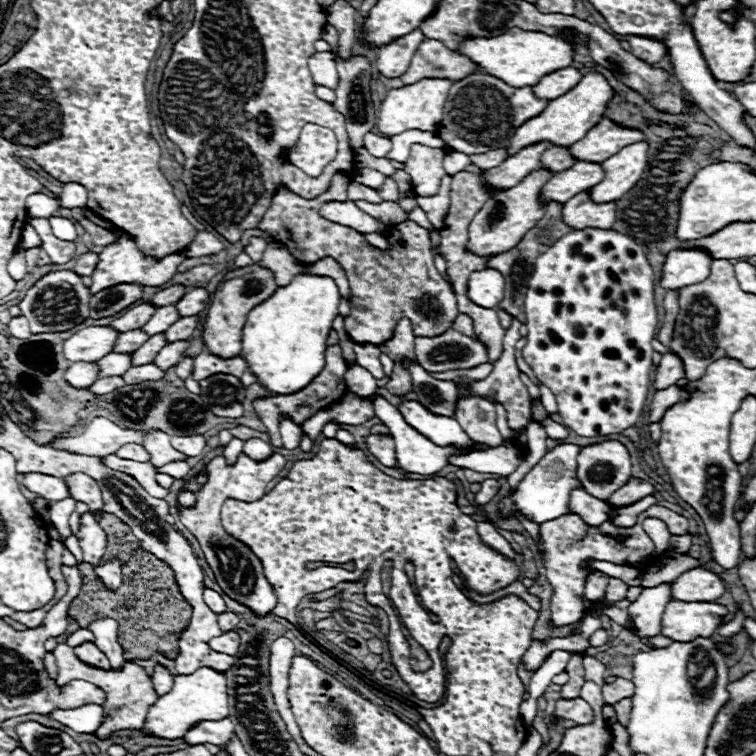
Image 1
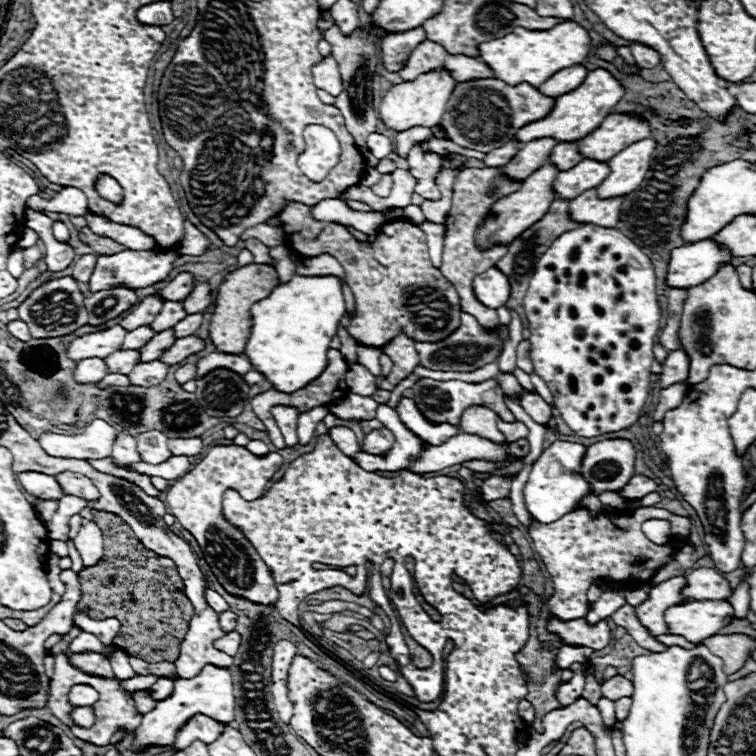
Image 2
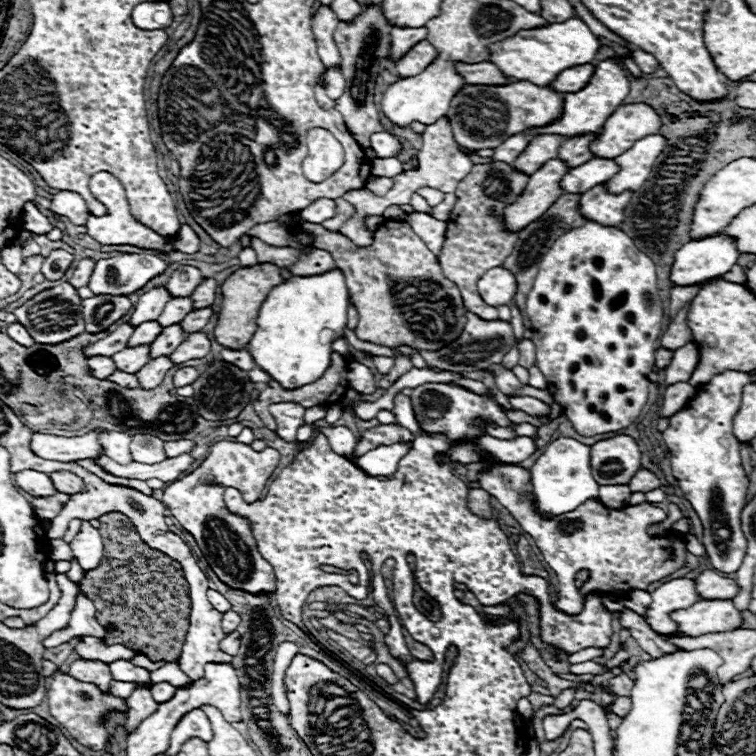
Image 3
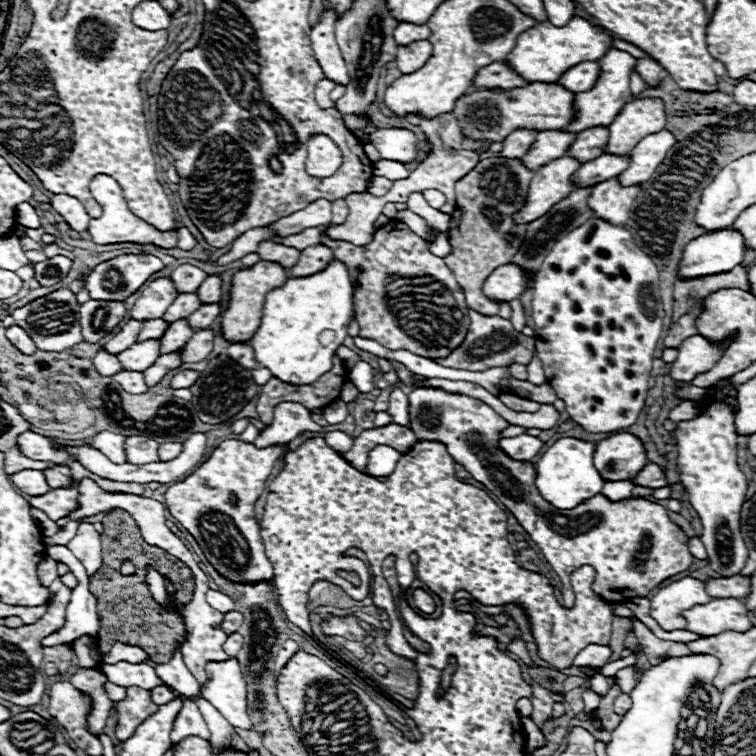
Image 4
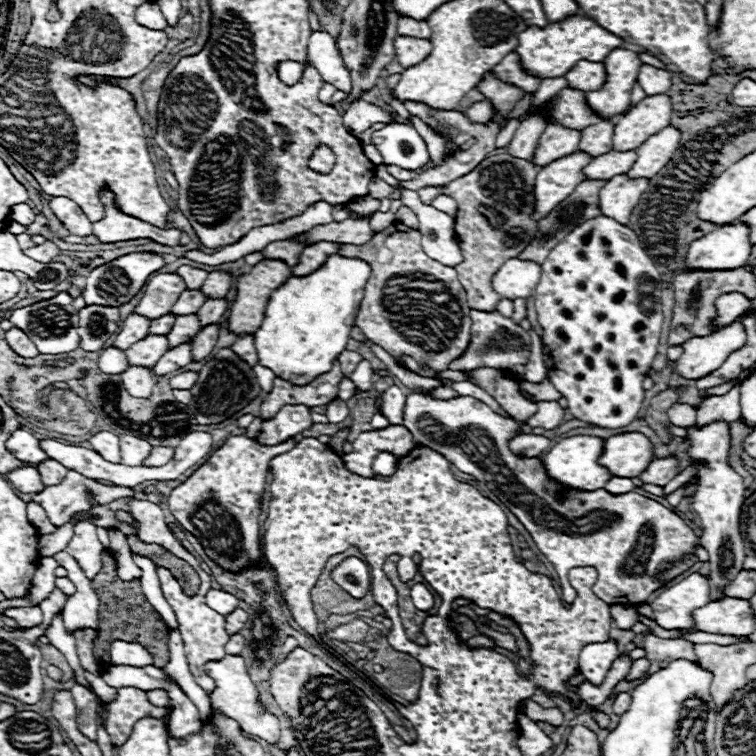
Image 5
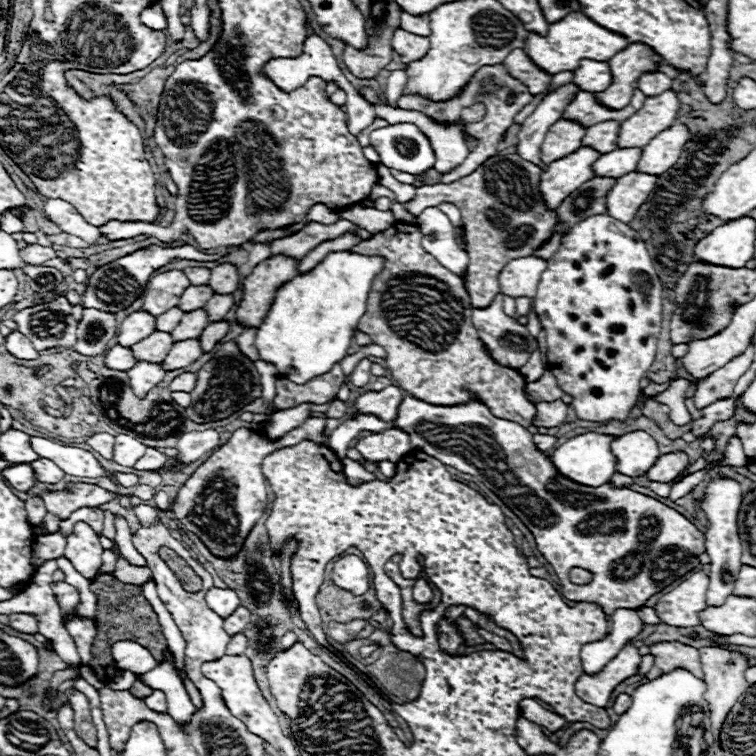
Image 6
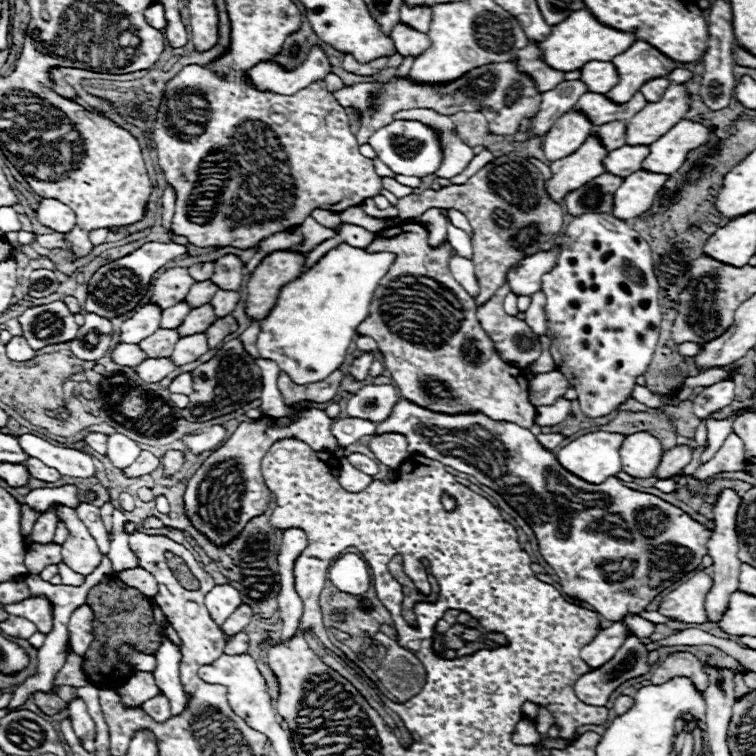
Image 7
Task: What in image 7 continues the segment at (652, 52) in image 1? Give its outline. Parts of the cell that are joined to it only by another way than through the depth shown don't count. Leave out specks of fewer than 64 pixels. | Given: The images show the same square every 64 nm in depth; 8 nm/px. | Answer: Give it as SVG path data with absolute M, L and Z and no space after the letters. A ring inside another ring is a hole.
M656 78L656 80L646 82L646 84L640 88L640 92L644 94L646 102L658 102L658 98L662 98L662 94L664 94L664 90L666 90L668 86L670 86L670 82L668 82L666 78Z

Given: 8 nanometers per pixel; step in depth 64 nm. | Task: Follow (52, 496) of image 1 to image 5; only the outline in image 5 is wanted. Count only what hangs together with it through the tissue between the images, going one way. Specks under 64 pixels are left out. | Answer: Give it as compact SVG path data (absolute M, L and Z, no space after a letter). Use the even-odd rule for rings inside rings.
M22 466L18 470L12 470L10 474L6 474L6 480L20 492L24 494L38 494L44 490L44 484L40 480L40 474L36 468L32 466Z

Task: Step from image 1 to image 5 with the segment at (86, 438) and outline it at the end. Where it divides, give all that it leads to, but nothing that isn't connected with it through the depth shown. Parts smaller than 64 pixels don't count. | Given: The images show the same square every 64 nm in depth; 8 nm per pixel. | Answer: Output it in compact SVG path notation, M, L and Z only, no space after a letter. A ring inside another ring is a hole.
M16 430L8 440L6 440L6 448L24 462L42 462L46 460L46 454L42 454L42 450L38 448L38 440L26 432L26 430Z

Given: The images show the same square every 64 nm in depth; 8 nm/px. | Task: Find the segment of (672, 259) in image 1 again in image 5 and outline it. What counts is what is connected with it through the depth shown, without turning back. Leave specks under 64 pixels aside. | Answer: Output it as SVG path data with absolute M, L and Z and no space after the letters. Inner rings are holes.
M736 222L718 226L714 232L690 244L686 254L686 268L696 270L734 270L746 266L752 242L750 226Z

